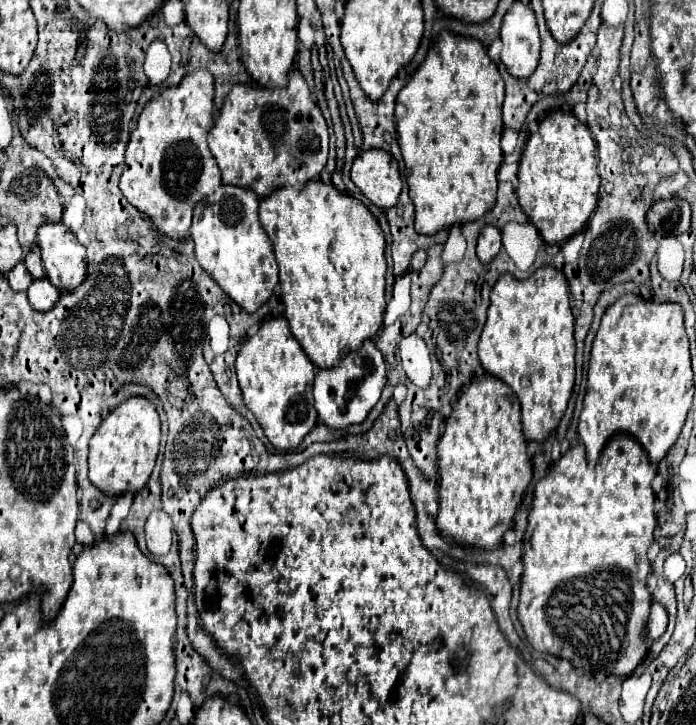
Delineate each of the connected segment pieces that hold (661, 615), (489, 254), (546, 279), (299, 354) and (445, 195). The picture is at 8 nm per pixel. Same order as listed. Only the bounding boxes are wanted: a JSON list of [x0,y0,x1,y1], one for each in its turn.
[[648,603,668,641],[476,225,502,263],[478,265,574,443],[236,317,316,451],[396,31,504,235]]

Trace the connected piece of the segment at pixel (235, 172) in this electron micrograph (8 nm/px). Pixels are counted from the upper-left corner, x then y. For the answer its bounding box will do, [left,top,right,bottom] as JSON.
[208,71,328,199]

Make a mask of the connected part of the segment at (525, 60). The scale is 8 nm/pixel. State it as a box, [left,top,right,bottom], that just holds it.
[500,1,540,81]

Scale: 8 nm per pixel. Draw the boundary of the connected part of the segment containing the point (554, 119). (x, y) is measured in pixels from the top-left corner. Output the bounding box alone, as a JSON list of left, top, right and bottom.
[518,113,600,245]

